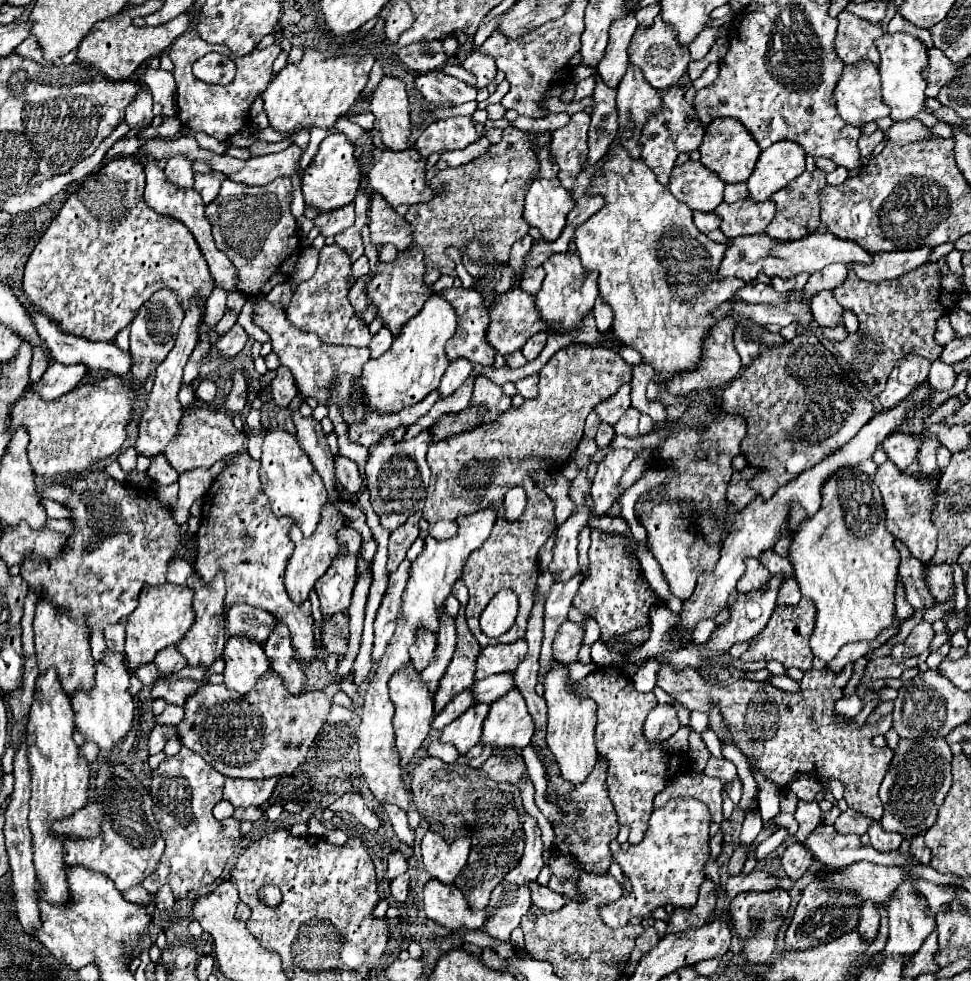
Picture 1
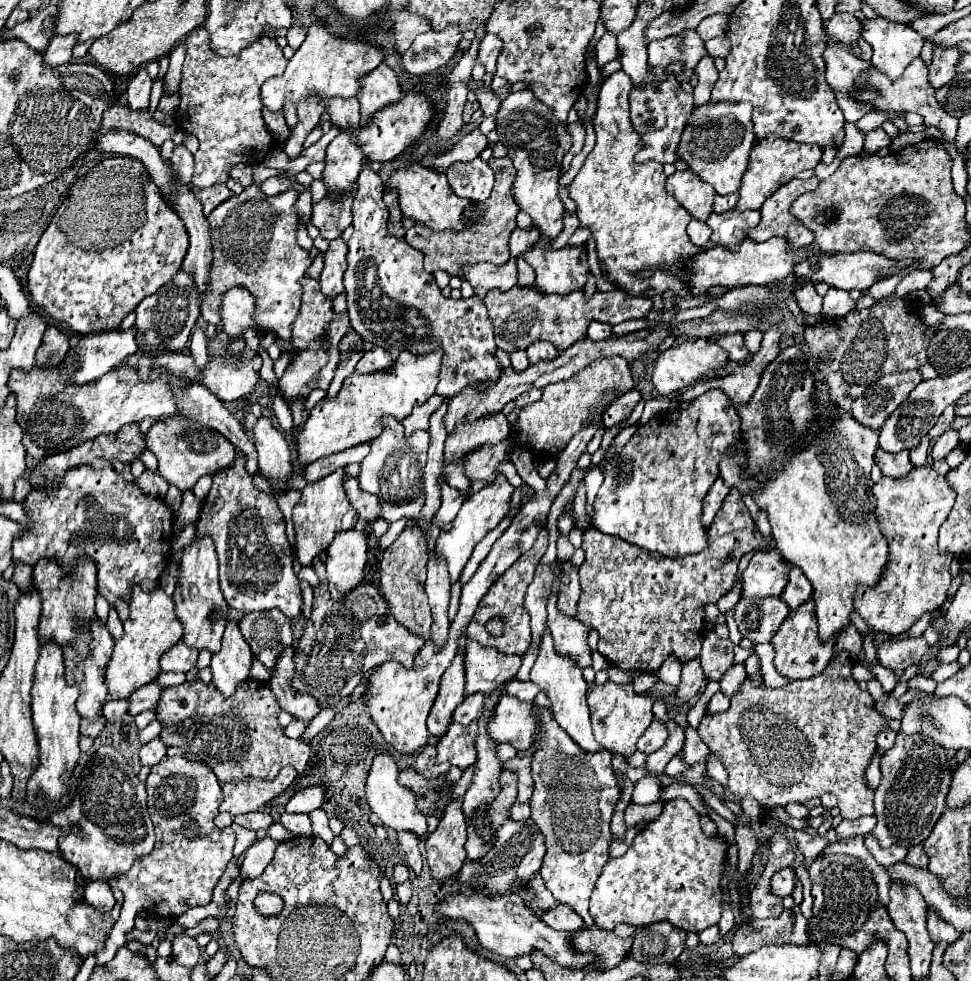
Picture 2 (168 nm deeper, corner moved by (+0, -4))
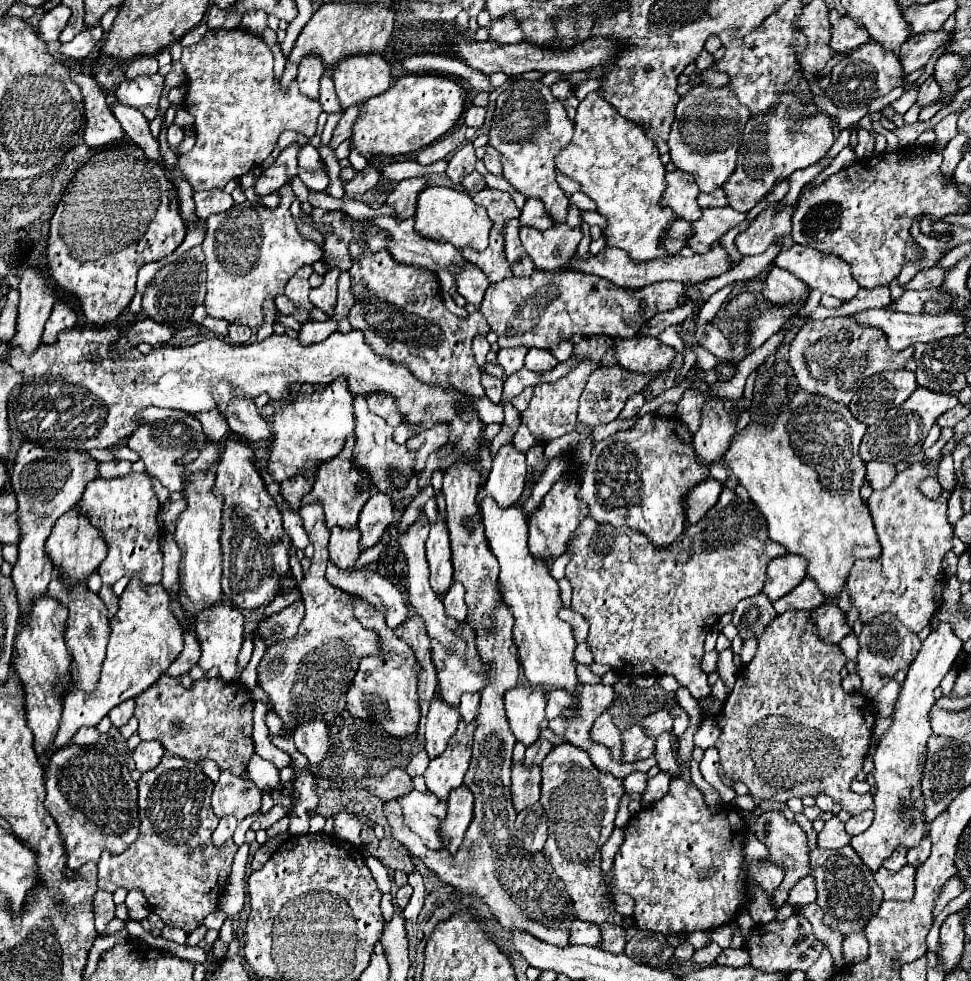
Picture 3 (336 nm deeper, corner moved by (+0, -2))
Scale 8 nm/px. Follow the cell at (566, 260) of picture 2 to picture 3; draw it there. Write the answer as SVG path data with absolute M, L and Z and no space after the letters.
M556 223L546 231L520 227L522 247L532 257L538 271L560 271L566 257L576 253L580 239L582 231L578 227L568 227L566 223Z

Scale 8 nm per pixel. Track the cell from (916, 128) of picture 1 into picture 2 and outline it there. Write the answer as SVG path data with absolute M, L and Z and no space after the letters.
M874 129L866 135L866 141L864 141L864 149L874 153L874 151L880 151L884 147L888 147L892 141L892 137L884 131L884 129Z

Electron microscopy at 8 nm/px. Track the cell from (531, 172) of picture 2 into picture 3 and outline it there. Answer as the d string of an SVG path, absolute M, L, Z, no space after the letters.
M516 81L506 85L506 89L496 99L496 109L492 117L490 127L490 145L496 147L502 155L502 175L512 183L514 189L518 189L524 197L538 197L544 201L546 211L550 217L554 217L554 223L566 221L566 209L568 209L568 195L560 189L556 181L556 169L554 169L554 157L558 149L566 147L566 141L570 141L570 133L574 133L574 121L568 119L566 109L562 101L558 101L550 87L542 85L540 81Z

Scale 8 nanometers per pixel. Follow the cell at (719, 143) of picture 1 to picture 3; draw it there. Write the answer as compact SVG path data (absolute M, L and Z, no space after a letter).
M696 85L686 91L676 105L676 119L670 129L670 157L676 169L694 177L702 193L712 193L726 183L726 177L734 171L738 145L742 141L742 129L750 119L750 109L742 105L728 87L712 89L708 85Z

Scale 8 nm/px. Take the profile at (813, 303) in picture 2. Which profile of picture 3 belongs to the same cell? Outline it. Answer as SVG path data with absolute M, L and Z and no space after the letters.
M772 267L764 279L764 289L762 295L766 301L776 303L776 305L790 305L804 295L808 287L798 281L792 273L786 273L784 269Z

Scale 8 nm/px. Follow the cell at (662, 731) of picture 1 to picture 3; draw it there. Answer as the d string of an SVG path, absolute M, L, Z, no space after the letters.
M630 725L626 731L622 731L620 741L622 741L622 757L620 757L622 763L634 763L646 759L654 753L656 747L656 741L652 737L646 737L640 725Z

